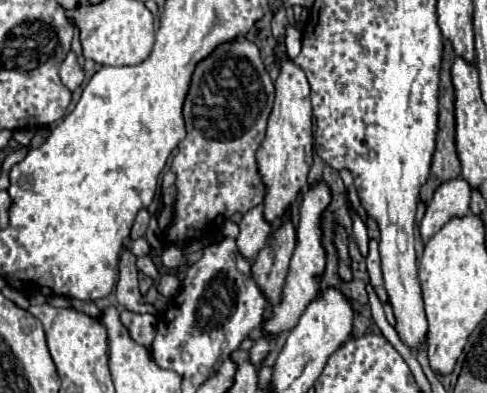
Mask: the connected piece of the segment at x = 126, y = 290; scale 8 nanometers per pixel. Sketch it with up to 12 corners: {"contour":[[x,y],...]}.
{"contour":[[120,255],[116,299],[126,309],[142,301],[136,260]]}

